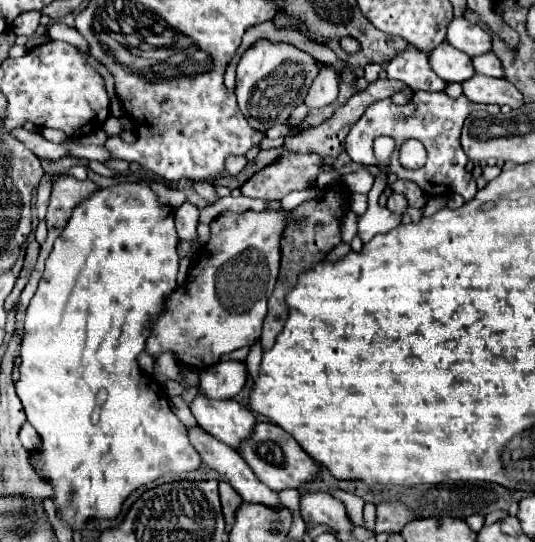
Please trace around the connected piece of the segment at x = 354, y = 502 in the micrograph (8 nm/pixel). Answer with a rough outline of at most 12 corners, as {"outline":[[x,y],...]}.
{"outline":[[331,486],[337,500],[345,504],[351,522],[363,526],[363,502],[357,494]]}

